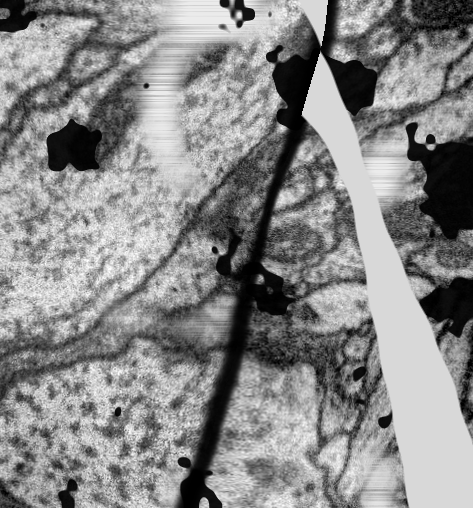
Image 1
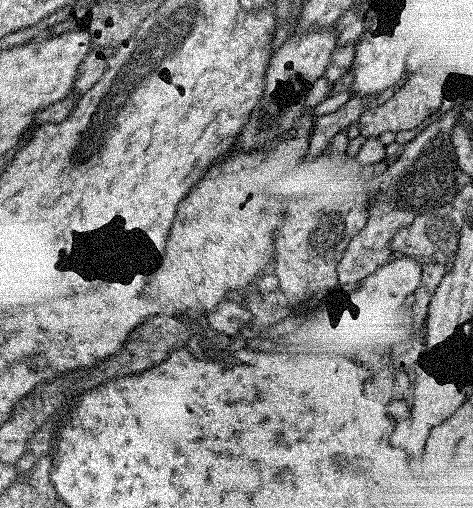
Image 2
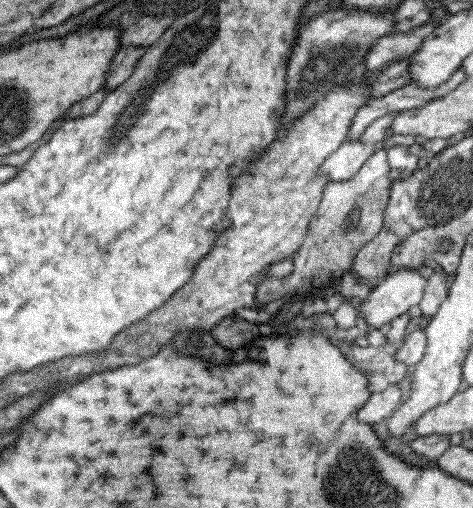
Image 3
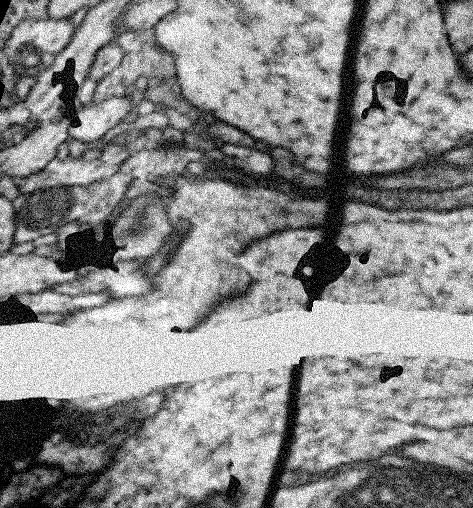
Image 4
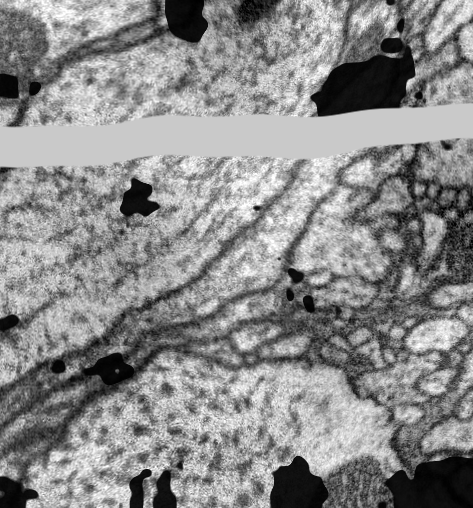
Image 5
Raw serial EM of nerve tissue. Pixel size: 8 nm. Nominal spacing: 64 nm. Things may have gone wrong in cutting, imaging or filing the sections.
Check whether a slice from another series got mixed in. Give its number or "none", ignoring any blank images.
none

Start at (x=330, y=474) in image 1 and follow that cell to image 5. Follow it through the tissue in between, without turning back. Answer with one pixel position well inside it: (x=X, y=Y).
(x=410, y=415)

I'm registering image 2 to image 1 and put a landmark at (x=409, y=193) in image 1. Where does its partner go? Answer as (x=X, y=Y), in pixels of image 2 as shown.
(x=397, y=167)

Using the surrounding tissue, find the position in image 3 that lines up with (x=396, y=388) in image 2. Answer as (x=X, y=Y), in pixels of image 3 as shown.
(x=384, y=386)

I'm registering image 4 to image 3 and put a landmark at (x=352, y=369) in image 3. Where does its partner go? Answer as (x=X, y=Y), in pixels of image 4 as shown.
(x=173, y=53)

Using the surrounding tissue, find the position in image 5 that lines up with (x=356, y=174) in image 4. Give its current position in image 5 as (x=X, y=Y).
(x=96, y=390)

